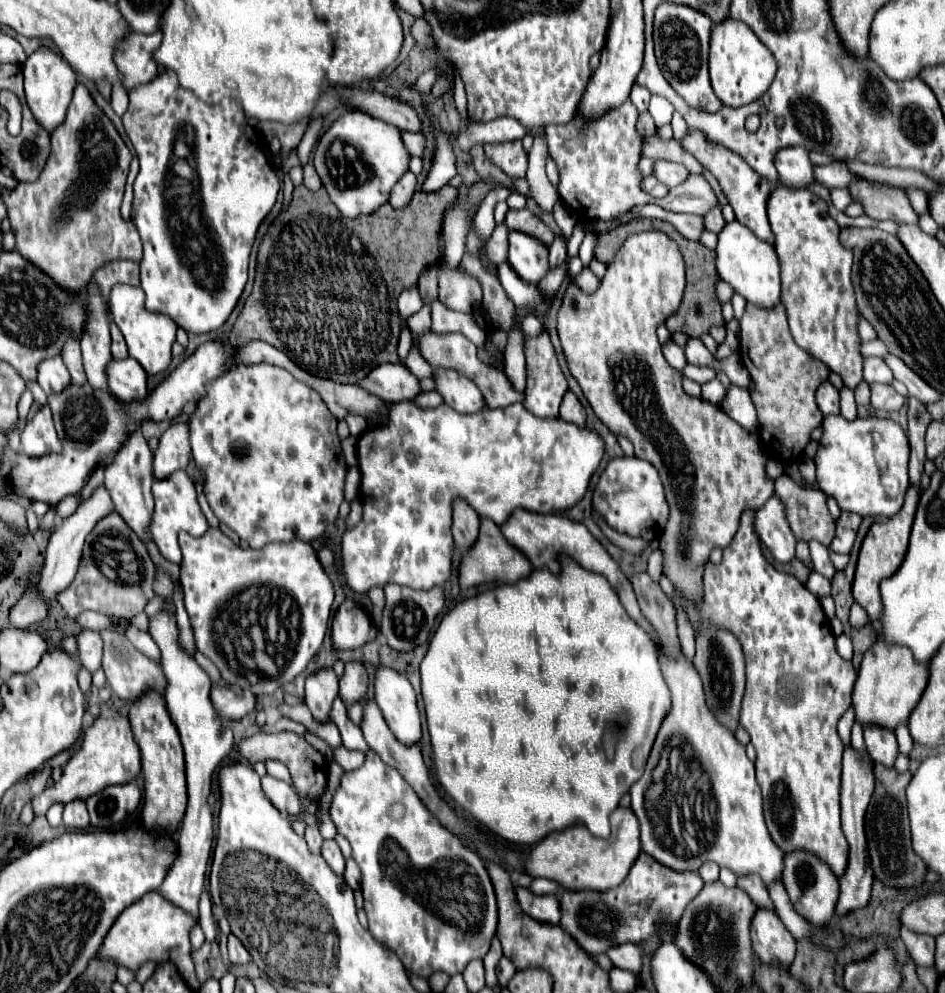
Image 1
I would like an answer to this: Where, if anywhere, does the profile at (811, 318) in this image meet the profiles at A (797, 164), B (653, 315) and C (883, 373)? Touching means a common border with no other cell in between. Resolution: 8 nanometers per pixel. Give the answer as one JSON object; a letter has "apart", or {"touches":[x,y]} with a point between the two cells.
{"A":{"touches":[792,188]},"B":"apart","C":{"touches":[862,368]}}

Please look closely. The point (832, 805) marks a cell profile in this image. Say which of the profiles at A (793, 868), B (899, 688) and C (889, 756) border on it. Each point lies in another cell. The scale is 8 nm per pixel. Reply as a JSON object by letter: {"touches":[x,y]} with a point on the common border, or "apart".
{"A":{"touches":[818,856]},"B":{"touches":[853,688]},"C":"apart"}

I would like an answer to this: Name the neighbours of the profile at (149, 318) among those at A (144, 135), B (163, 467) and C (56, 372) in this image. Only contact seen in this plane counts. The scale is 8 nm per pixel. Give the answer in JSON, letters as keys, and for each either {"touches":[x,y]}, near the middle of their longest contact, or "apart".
{"A":{"touches":[154,311]},"B":"apart","C":"apart"}

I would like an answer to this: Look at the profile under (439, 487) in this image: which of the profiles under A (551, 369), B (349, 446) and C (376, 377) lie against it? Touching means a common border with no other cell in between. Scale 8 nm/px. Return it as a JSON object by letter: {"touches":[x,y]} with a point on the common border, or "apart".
{"A":{"touches":[537,415]},"B":{"touches":[356,451]},"C":{"touches":[401,400]}}

